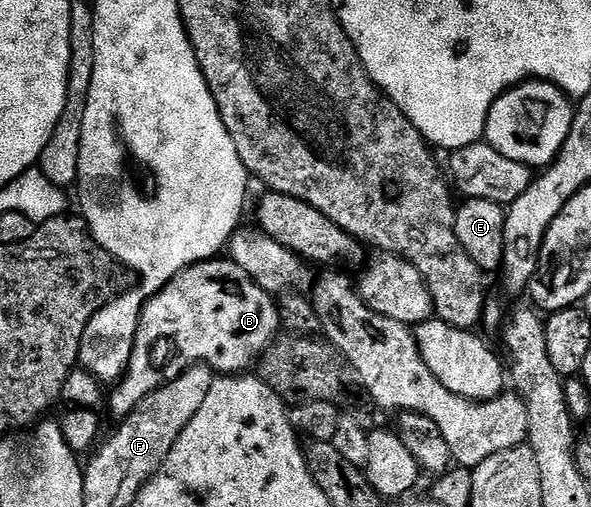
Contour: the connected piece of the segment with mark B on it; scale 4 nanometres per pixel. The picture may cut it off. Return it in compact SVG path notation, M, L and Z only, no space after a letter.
M215 257L205 263L185 267L167 287L146 300L126 371L113 384L114 392L109 392L108 411L115 415L115 420L125 419L134 412L136 405L140 405L140 401L144 401L144 397L171 383L190 367L201 365L222 375L245 372L249 368L246 366L269 345L278 327L280 329L279 304L270 302L274 302L270 292L254 283L252 277L248 277L248 273L244 273L244 269L229 257Z

